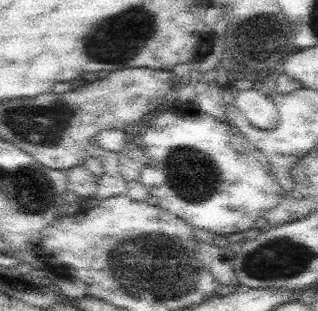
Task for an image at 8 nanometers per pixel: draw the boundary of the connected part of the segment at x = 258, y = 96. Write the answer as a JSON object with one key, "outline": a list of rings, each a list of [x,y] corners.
{"outline":[[[259,89],[242,91],[234,102],[250,123],[253,123],[255,129],[270,130],[279,124],[279,109],[274,98]]]}

